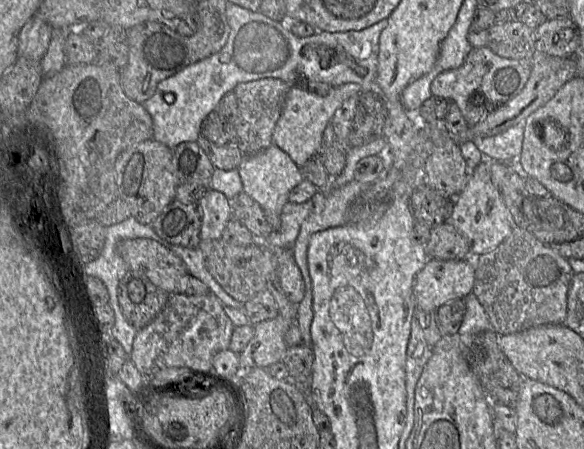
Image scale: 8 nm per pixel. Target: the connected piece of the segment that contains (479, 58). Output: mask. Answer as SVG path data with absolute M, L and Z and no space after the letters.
M487 46L472 48L459 68L443 71L434 78L431 83L431 94L455 103L468 127L473 127L493 108L517 96L528 81L531 70L531 59L503 58Z

